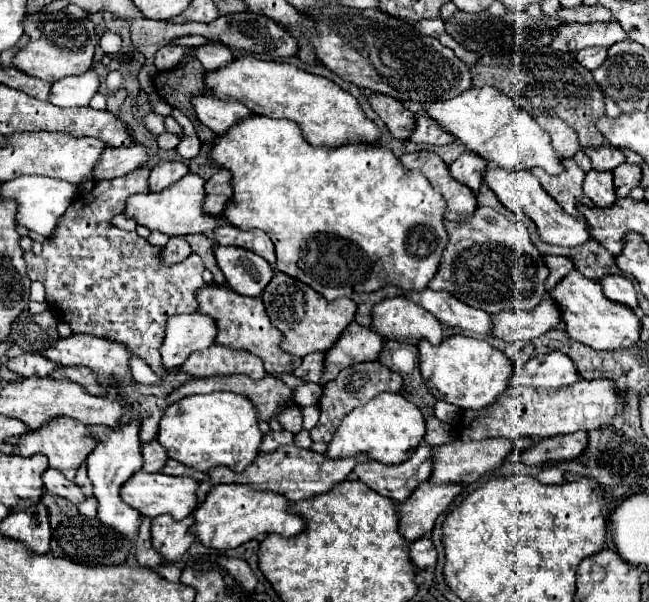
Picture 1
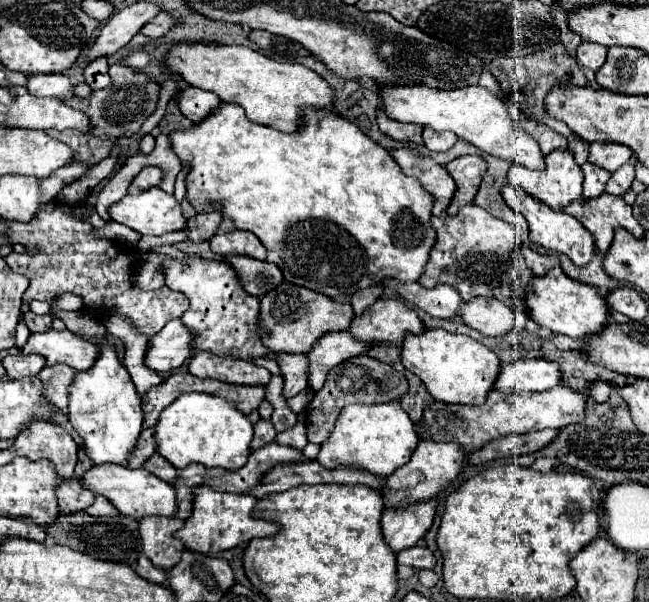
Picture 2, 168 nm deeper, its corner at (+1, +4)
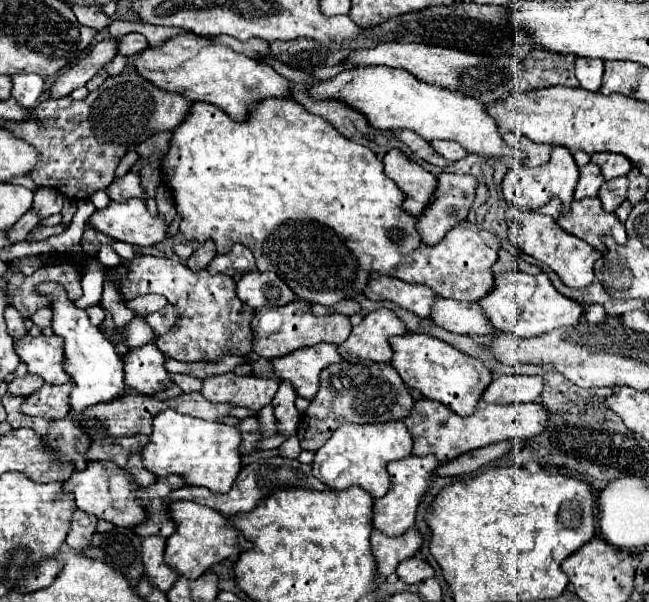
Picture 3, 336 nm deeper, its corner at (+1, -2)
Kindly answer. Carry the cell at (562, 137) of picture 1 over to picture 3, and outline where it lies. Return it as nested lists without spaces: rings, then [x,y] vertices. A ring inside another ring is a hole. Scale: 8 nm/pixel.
[[[505,133],[503,139],[507,141],[507,145],[511,145],[511,147],[515,147],[515,149],[521,149],[521,151],[527,155],[525,163],[527,163],[529,167],[539,167],[539,165],[547,163],[547,161],[549,161],[549,155],[551,155],[551,151],[553,151],[553,145],[533,143],[531,139],[515,137],[513,133]]]

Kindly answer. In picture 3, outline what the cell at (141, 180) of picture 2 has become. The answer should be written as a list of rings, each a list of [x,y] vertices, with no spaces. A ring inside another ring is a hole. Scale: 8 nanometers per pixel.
[[[129,171],[125,177],[115,179],[109,185],[111,201],[127,201],[129,197],[143,197],[143,195],[145,195],[145,189],[141,185],[139,173],[135,173],[135,171]]]

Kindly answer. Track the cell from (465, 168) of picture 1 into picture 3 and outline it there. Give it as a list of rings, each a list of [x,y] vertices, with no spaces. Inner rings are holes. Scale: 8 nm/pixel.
[[[441,173],[437,179],[439,185],[431,207],[417,221],[417,229],[427,245],[439,243],[451,227],[467,219],[477,189],[477,179],[473,175]]]

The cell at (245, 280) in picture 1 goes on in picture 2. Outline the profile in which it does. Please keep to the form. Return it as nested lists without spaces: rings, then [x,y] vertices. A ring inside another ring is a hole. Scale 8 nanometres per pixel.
[[[231,257],[231,267],[235,269],[243,289],[253,297],[263,297],[283,283],[281,269],[267,261],[257,261],[251,257]]]

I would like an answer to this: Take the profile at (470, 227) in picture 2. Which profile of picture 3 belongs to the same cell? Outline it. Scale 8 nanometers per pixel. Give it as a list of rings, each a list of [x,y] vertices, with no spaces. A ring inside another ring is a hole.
[[[465,219],[457,223],[457,227],[453,227],[437,245],[421,245],[417,251],[413,251],[413,255],[409,255],[407,259],[409,263],[393,271],[393,275],[401,281],[429,285],[441,297],[479,301],[495,287],[491,267],[497,261],[499,249],[501,249],[499,237]]]

